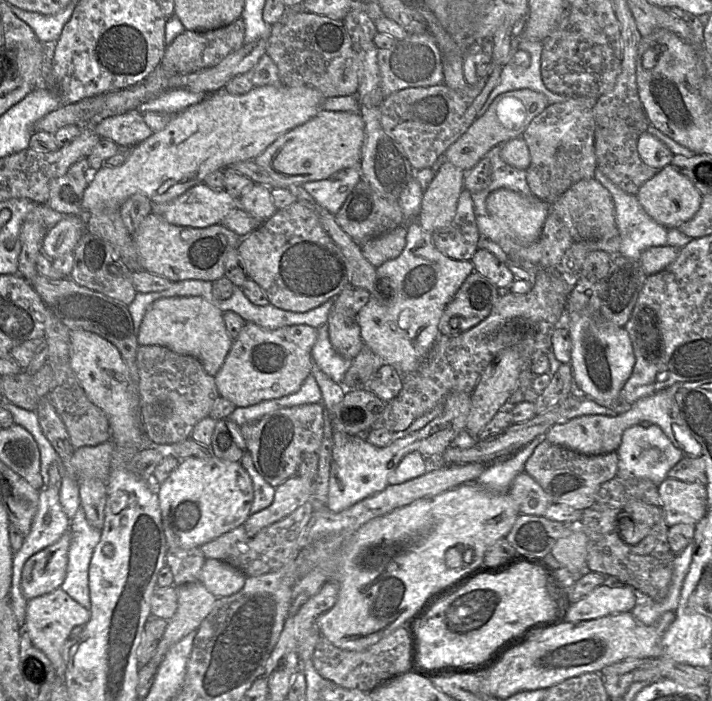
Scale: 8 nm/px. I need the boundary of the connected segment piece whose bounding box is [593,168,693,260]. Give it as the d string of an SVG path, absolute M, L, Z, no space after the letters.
M596 168L594 178L605 187L612 196L616 223L620 233L619 255L626 258L639 260L641 253L650 247L672 245L679 249L685 247L693 239L679 231L678 228L666 228L655 222L643 209L637 195L628 194L615 185L599 169Z

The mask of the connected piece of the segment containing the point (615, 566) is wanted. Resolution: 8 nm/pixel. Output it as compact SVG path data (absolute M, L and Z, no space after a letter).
M618 475L604 482L594 502L583 510L579 527L587 536L587 567L615 583L631 586L654 601L664 600L673 576L673 553L668 544L664 514L660 514L648 534L635 544L626 544L618 533L618 514L629 500L641 500L654 507L661 507L657 485L642 478L624 479Z

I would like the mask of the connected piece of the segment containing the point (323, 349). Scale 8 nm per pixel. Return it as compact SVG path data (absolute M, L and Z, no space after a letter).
M327 325L318 328L317 340L312 348L312 360L321 371L339 385L342 384L345 373L353 361L342 357L334 350L329 340Z

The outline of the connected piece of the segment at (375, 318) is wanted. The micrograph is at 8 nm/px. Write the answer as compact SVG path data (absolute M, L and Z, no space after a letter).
M418 221L407 226L406 244L402 253L376 268L377 276L391 282L392 297L388 305L381 305L370 295L369 301L357 313L356 320L366 348L375 353L382 363L390 364L399 373L415 372L439 336L439 321L445 307L454 297L466 278L474 272L471 261L455 260L442 254L432 242L432 234L422 228Z

